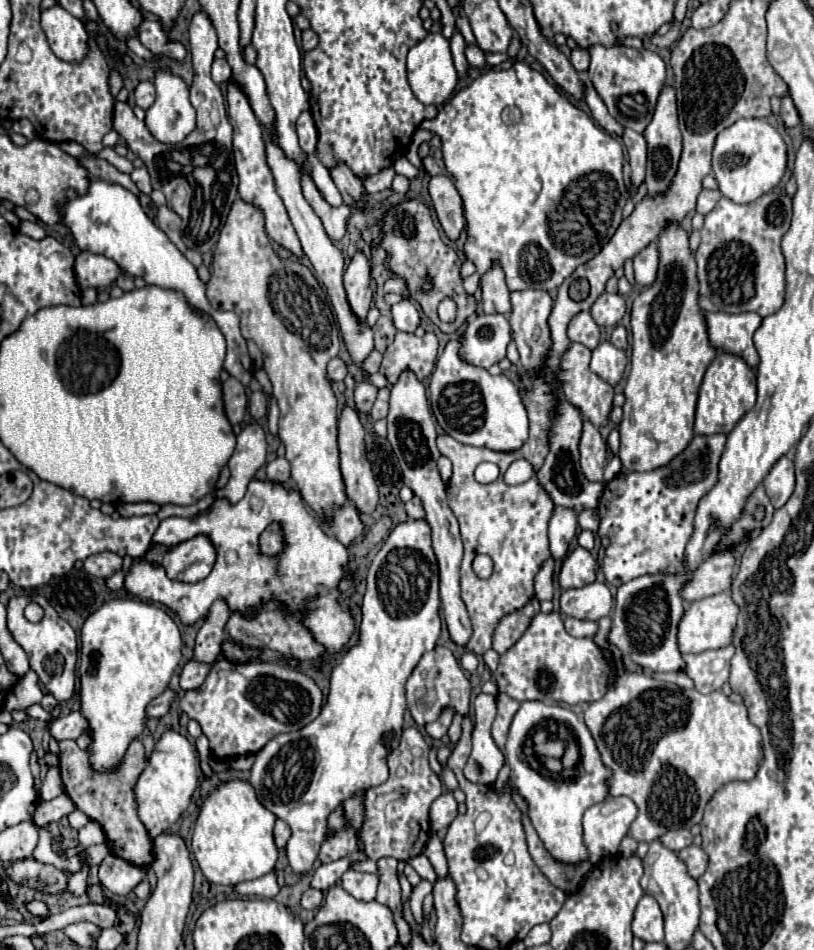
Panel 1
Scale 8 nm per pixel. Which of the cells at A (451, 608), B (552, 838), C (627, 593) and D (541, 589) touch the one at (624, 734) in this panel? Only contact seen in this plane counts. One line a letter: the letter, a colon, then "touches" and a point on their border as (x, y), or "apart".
A: apart
B: touches (599, 753)
C: touches (644, 671)
D: apart

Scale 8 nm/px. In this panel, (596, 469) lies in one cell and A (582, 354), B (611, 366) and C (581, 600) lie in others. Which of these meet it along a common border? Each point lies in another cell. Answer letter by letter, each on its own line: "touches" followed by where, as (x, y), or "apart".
A: touches (591, 422)
B: apart
C: apart

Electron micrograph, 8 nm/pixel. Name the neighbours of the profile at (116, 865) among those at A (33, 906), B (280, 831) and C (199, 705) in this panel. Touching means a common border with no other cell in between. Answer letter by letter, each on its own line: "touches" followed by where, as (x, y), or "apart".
A: apart
B: apart
C: apart

